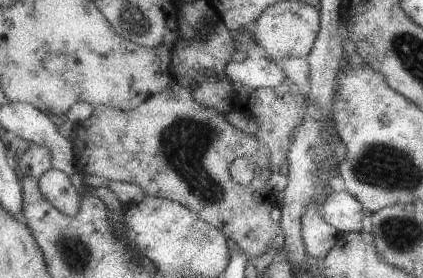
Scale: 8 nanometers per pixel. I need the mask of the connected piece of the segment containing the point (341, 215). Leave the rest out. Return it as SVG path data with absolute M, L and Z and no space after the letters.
M348 190L332 192L322 200L322 217L341 233L364 231L366 208Z

